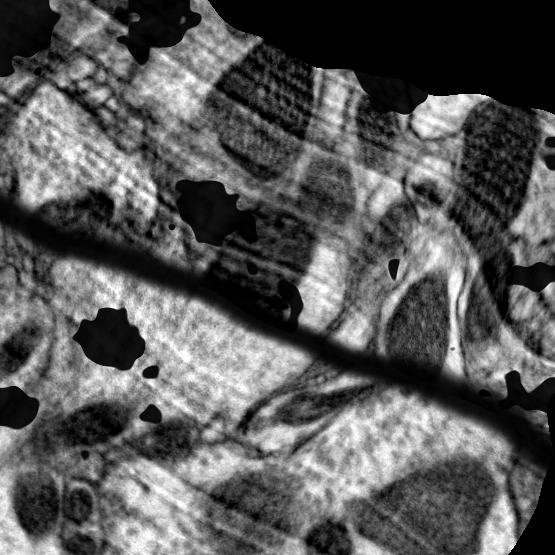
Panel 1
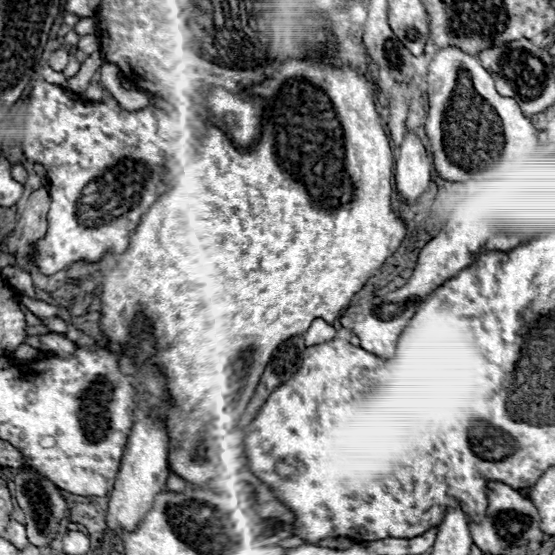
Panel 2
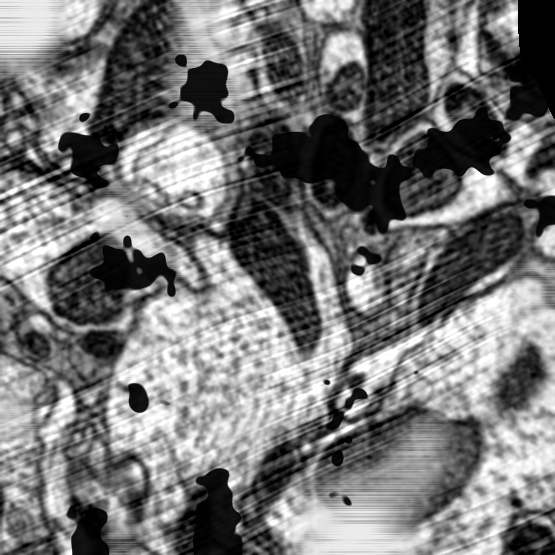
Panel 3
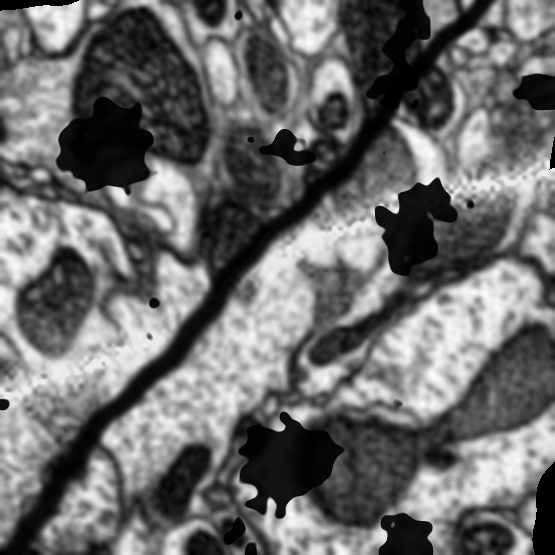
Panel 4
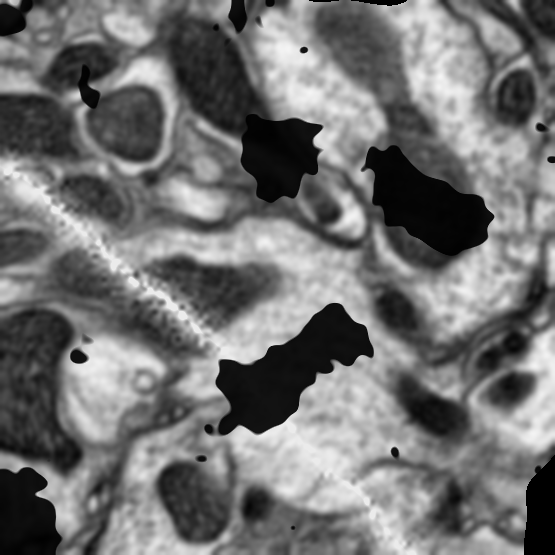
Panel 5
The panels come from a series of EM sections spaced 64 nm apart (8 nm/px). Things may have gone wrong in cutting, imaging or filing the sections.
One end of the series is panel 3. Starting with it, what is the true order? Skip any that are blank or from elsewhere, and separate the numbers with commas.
3, 5, 4, 1, 2

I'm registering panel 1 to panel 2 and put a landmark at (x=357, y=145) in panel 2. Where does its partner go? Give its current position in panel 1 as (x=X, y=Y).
(x=316, y=279)

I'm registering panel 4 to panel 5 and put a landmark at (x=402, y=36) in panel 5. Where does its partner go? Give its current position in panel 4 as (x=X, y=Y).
(x=528, y=425)

